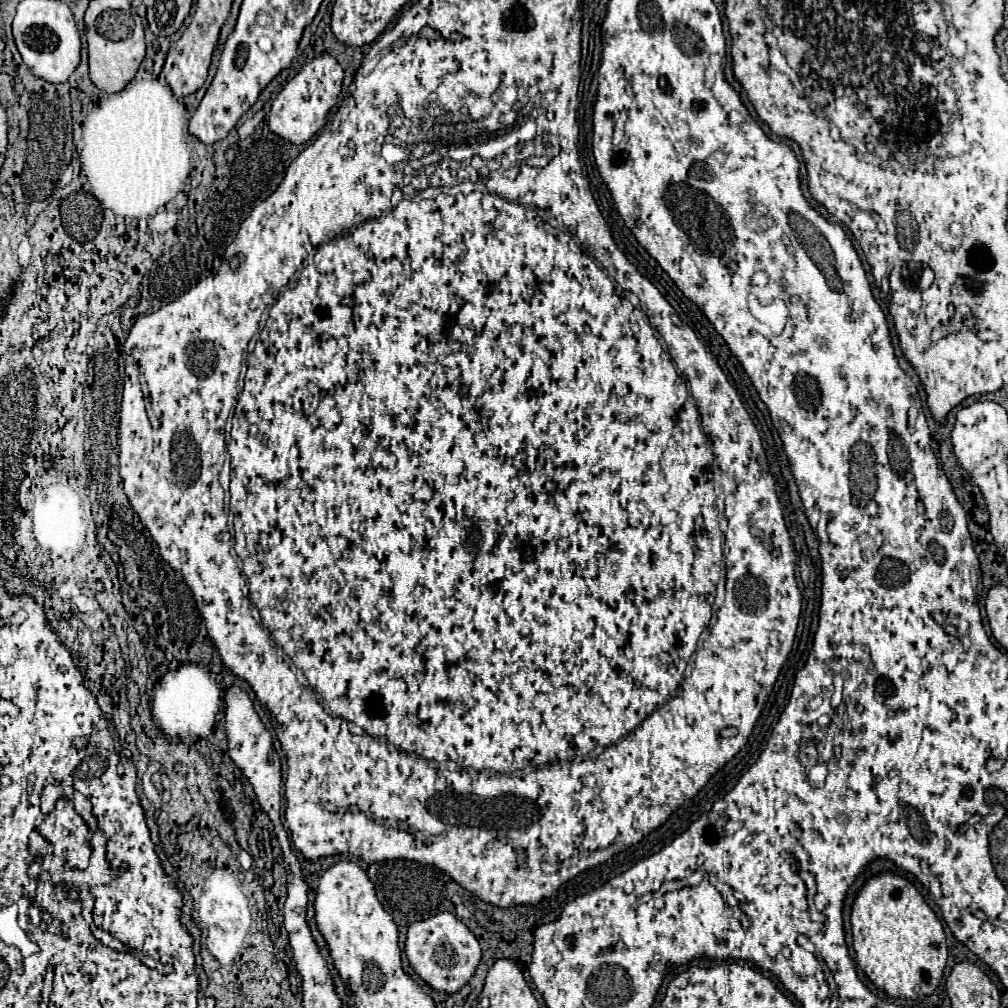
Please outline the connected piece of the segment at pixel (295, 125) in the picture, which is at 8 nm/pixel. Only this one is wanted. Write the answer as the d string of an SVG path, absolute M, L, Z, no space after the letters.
M317 55L293 79L289 79L275 97L271 111L267 115L269 131L293 145L307 143L325 125L325 117L329 109L335 105L341 85L343 69L337 65L337 61L323 61L323 55Z

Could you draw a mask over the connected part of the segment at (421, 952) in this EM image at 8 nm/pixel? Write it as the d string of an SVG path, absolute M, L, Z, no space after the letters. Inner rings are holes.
M437 913L429 919L417 921L407 931L407 943L405 943L407 959L413 967L413 971L435 991L443 993L455 993L459 991L475 973L479 961L481 961L481 947L477 937L469 931L469 927L457 919L453 913Z

